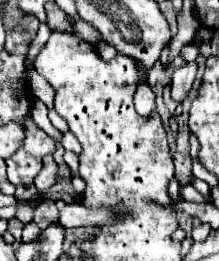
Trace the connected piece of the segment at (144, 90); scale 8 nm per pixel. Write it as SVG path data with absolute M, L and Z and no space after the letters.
M142 80L138 82L138 90L136 90L134 104L146 108L146 114L150 114L150 112L156 108L156 100L154 100L154 94L152 94L148 82L142 82Z

